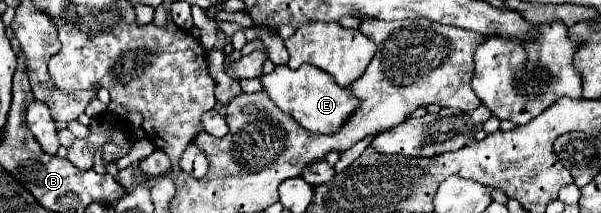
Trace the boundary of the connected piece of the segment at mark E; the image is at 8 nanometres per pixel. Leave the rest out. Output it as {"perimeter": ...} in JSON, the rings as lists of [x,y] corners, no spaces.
{"perimeter":[[[303,64],[297,70],[291,70],[289,66],[275,66],[271,74],[263,74],[259,80],[269,98],[309,132],[333,134],[357,108],[357,98],[347,88],[337,86],[327,72],[311,64]]]}

